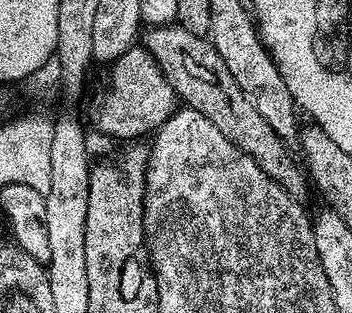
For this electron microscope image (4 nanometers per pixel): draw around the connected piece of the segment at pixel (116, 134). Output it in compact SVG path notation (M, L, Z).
M133 46L116 60L111 61L108 72L108 89L96 100L92 108L92 120L100 132L123 142L136 142L174 115L178 107L175 90L166 82L158 62L143 46Z

